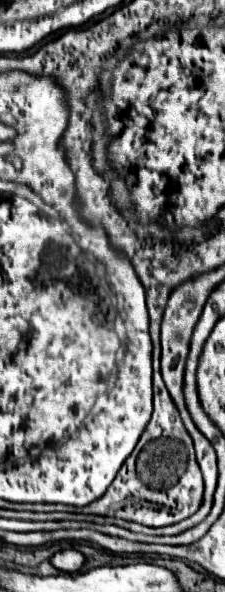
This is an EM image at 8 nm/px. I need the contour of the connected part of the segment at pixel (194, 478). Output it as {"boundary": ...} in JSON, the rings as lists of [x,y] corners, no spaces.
{"boundary":[[[154,344],[154,412],[146,424],[132,456],[122,464],[108,490],[92,504],[80,508],[84,514],[116,516],[146,526],[170,526],[192,516],[204,494],[204,480],[194,456],[194,444],[182,424],[180,412],[172,402],[158,368],[160,344]]]}

